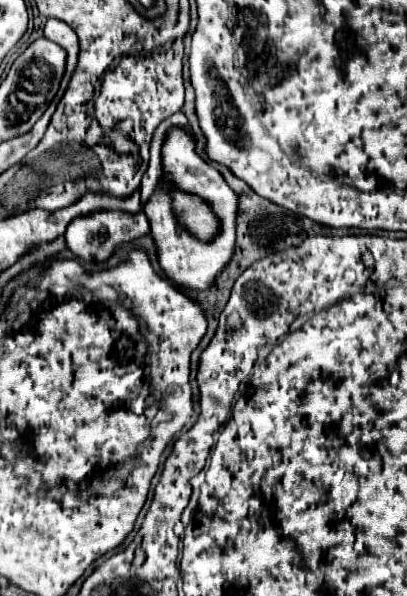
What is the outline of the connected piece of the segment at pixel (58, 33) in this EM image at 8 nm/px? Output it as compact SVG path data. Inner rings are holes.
M50 18L46 22L44 36L48 40L60 44L68 54L68 64L66 64L66 74L64 74L64 90L68 90L68 82L72 80L72 74L76 70L76 60L78 60L78 54L80 54L80 42L76 38L76 32L66 22ZM66 78L68 78L68 82L66 82Z

